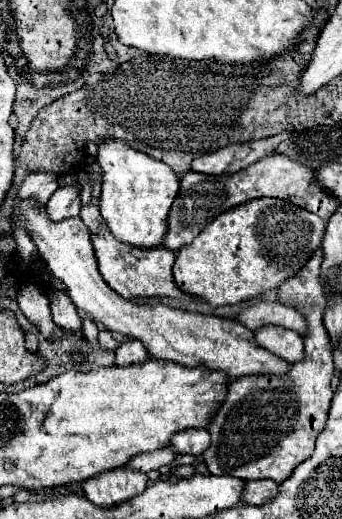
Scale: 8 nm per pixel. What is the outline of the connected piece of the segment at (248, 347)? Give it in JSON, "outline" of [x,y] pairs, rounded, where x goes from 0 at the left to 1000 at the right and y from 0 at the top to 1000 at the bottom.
{"outline":[[[96,385],[61,393],[61,405],[67,405],[73,439],[91,447],[91,459],[102,462],[132,513],[161,536],[173,536],[196,551],[213,586],[231,597],[254,601],[272,617],[301,620],[319,636],[412,655],[447,690],[500,694],[547,709],[599,705],[617,717],[635,713],[658,721],[664,732],[693,732],[711,724],[769,724],[769,721],[816,724],[816,728],[839,724],[851,701],[804,686],[798,678],[763,671],[740,651],[740,636],[716,632],[699,620],[541,601],[477,586],[406,590],[365,574],[348,574],[342,563],[325,559],[289,528],[284,501],[272,489],[272,470],[266,470],[266,447],[231,416],[155,432],[126,408],[126,401],[102,397]]]}

